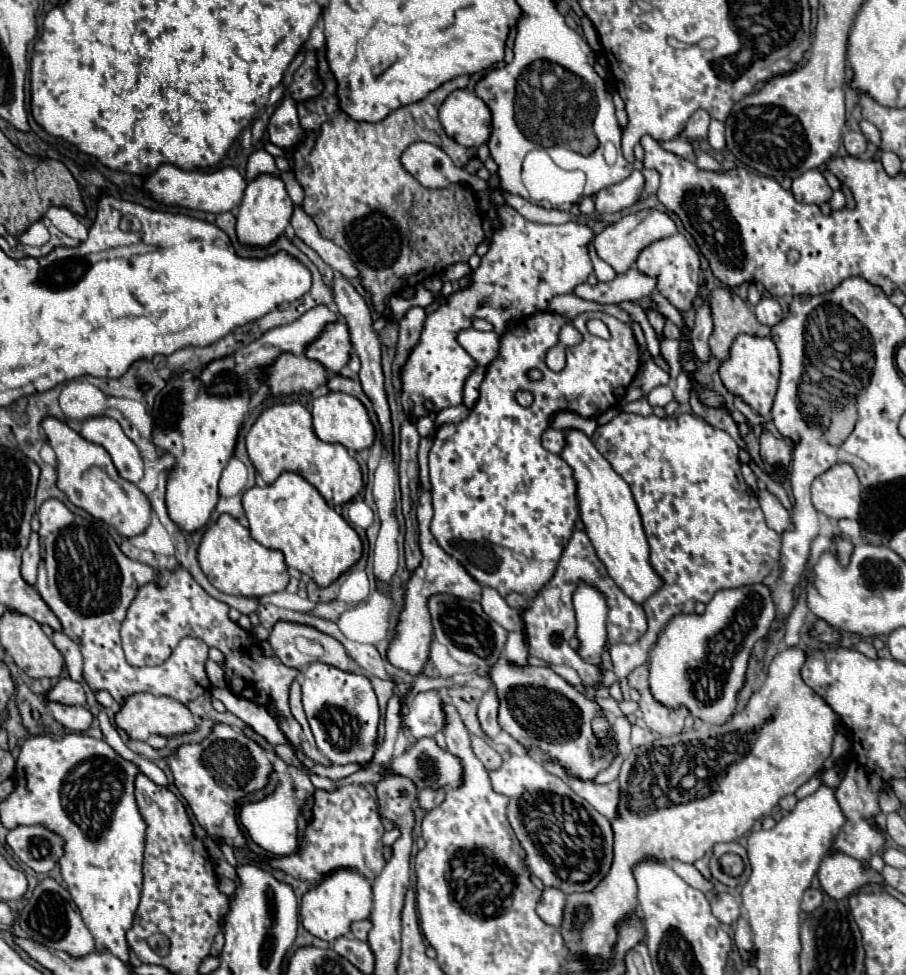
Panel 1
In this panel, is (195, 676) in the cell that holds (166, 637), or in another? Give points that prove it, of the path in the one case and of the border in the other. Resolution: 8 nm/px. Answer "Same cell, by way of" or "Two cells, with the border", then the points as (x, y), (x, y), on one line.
Two cells, with the border (139, 667), (153, 667), (164, 664), (169, 659), (171, 652), (177, 647), (177, 644), (187, 636), (200, 638), (210, 647)

